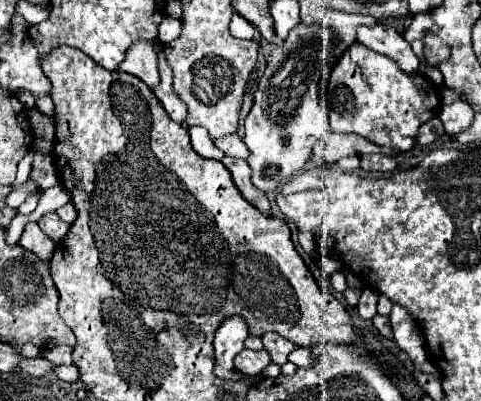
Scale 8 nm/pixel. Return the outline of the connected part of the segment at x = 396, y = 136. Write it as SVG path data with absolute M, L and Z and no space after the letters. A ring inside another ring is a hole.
M355 42L333 66L329 84L323 82L323 106L333 132L353 132L377 146L407 152L417 142L419 126L439 114L441 96L423 74L407 74L389 56Z

